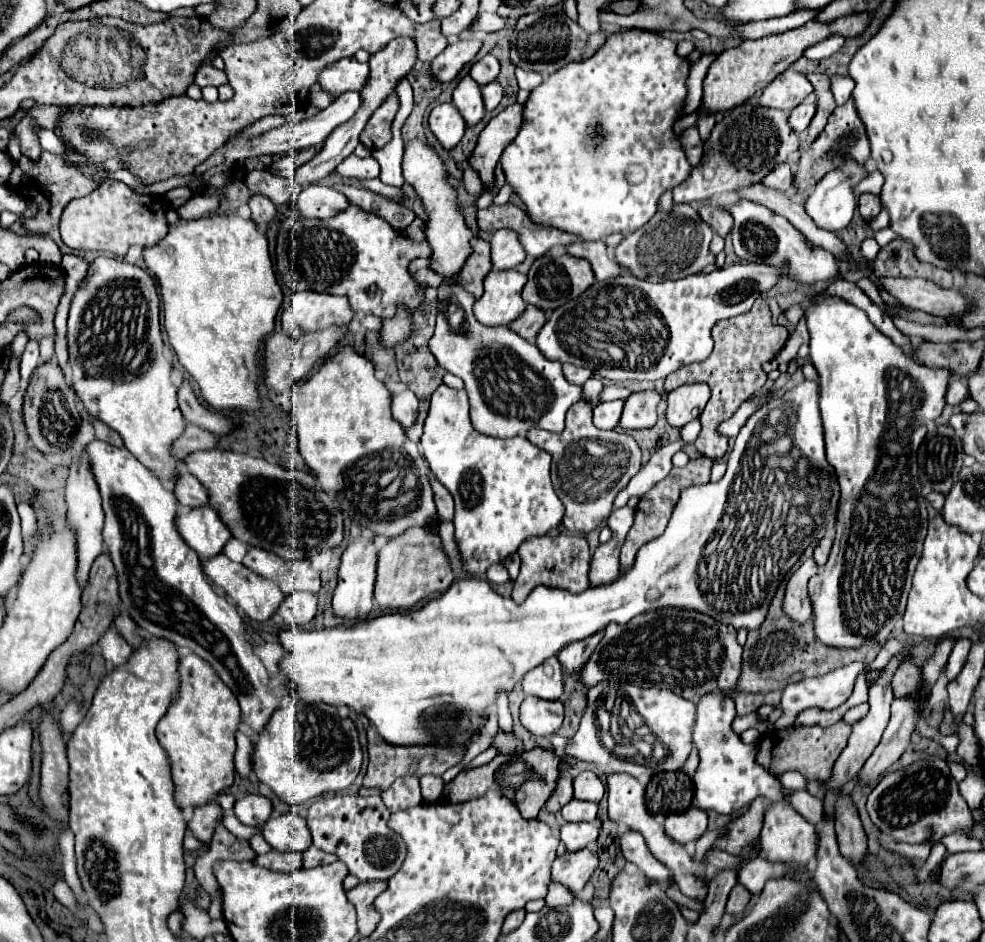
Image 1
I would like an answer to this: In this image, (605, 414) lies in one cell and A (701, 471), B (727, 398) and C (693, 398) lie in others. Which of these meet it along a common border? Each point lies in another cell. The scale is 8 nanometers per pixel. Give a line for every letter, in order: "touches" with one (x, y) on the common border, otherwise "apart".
A: apart
B: apart
C: apart

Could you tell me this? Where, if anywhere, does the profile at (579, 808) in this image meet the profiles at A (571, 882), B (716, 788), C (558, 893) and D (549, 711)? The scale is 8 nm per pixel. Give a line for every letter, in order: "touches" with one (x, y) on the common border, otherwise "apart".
A: apart
B: apart
C: apart
D: apart

